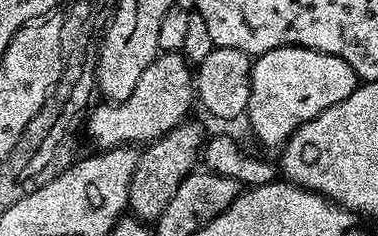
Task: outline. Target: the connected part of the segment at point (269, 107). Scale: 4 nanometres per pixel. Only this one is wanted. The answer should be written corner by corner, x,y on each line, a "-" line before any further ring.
308,47
273,49
251,64
251,92
245,119
251,122
252,133
265,146
282,148
298,127
306,128
313,117
345,101
360,82
352,67
336,55

